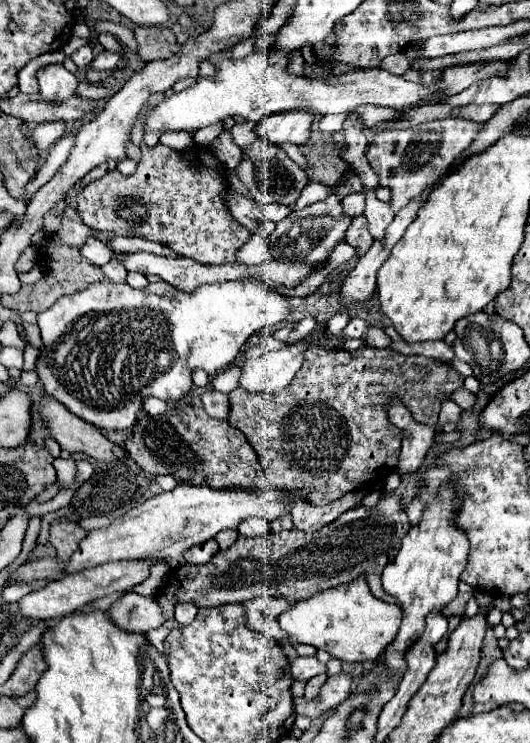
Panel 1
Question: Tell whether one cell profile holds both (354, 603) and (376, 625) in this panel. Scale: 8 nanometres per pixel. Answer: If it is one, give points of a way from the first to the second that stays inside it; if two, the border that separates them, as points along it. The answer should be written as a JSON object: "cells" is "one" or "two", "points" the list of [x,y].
{"cells":"one","points":[[366,615]]}

